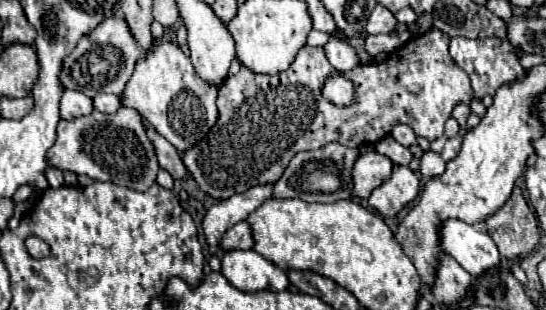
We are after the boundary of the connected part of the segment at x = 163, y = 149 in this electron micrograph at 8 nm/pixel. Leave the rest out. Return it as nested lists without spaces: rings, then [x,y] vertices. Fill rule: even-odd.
[[[148,128],[148,134],[150,134],[150,140],[154,142],[160,168],[164,168],[174,180],[186,180],[188,170],[184,168],[184,162],[182,162],[178,150],[174,146],[170,146],[170,142],[166,142],[156,130]]]

